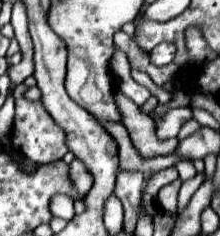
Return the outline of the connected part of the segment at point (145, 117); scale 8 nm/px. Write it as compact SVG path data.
M119 91L115 93L115 99L117 99L121 115L123 115L123 125L127 127L133 145L139 149L139 153L143 157L145 157L147 149L175 149L179 145L177 139L159 143L159 139L155 139L155 127L151 123L149 113L135 107L135 103L131 103L129 99L123 99L123 95L119 95Z

